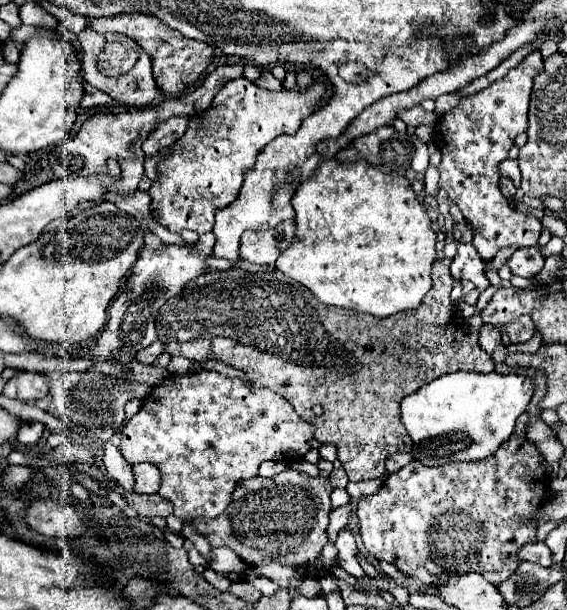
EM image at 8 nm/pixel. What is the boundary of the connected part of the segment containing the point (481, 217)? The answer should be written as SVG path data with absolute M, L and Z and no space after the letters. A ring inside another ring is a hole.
M532 51L518 67L510 69L506 77L490 83L486 89L462 99L448 111L434 131L434 143L440 147L442 163L440 183L450 199L460 207L464 219L474 229L474 247L482 261L492 261L504 247L534 247L540 237L542 223L526 213L514 211L500 191L498 163L508 157L516 135L528 127L528 103L534 77L544 69L540 51Z

